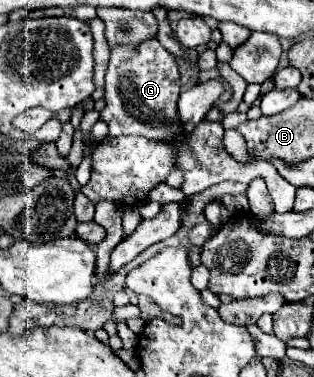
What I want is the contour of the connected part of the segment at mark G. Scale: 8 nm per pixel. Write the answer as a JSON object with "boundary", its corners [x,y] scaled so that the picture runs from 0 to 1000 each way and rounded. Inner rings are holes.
{"boundary":[[[497,103],[446,125],[357,125],[331,231],[344,279],[325,289],[325,316],[350,337],[344,363],[459,358],[471,369],[535,369],[573,347],[561,294],[573,210],[561,156]]]}

